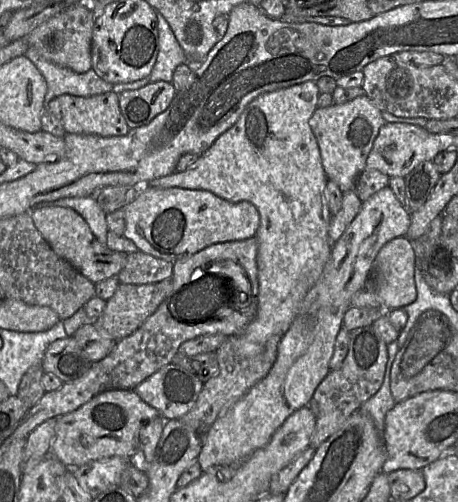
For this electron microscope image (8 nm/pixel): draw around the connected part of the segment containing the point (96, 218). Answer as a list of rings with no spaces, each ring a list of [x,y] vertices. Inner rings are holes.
[[[93,196],[61,198],[44,202],[40,206],[65,207],[76,211],[85,220],[96,239],[103,245],[107,243],[107,233],[109,231],[106,223],[107,214]]]

